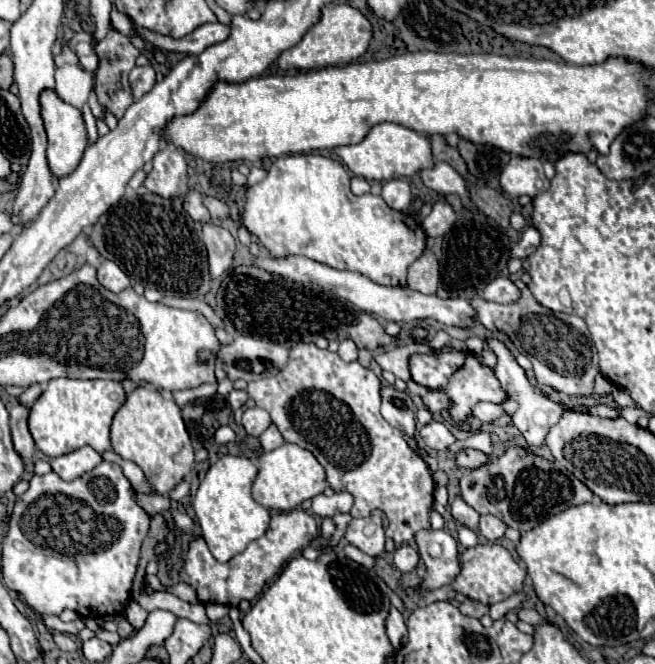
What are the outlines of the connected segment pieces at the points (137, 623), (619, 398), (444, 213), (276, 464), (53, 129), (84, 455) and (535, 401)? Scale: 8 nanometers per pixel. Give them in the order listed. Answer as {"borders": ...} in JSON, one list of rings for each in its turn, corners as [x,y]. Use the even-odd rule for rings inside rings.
{"borders":[[[[127,607],[125,609],[125,617],[127,621],[135,627],[135,629],[141,629],[145,619],[147,619],[147,611],[143,607]]],[[[611,385],[611,397],[615,399],[615,403],[617,403],[619,407],[637,407],[635,401],[629,397],[629,393],[627,393],[625,389],[617,387],[617,385]]],[[[435,201],[421,227],[431,237],[444,237],[451,233],[456,220],[456,213],[447,201]]],[[[285,443],[273,451],[267,451],[261,455],[259,461],[261,465],[259,475],[253,483],[253,499],[269,509],[275,511],[297,509],[305,499],[313,499],[315,495],[321,495],[327,489],[325,469],[321,467],[321,463],[317,463],[311,451],[305,451],[295,443]]],[[[43,91],[41,93],[41,115],[43,115],[47,137],[49,137],[49,147],[47,147],[49,169],[57,179],[71,175],[77,169],[77,163],[81,161],[81,155],[87,147],[87,131],[85,131],[83,115],[77,107],[61,101],[55,95],[55,91]]],[[[81,447],[81,449],[75,449],[67,455],[61,455],[61,457],[55,457],[51,459],[51,469],[65,481],[73,481],[77,477],[81,477],[83,473],[89,473],[93,467],[97,467],[101,463],[101,455],[91,449],[91,447]]],[[[495,337],[485,339],[485,349],[489,349],[489,351],[495,353],[497,365],[495,365],[493,371],[495,371],[497,379],[501,381],[503,389],[509,393],[509,397],[519,403],[519,409],[517,409],[517,413],[513,415],[513,425],[521,431],[521,435],[525,437],[525,441],[527,441],[529,447],[541,447],[543,441],[545,441],[545,435],[547,435],[549,427],[559,421],[559,417],[563,415],[565,409],[563,409],[559,403],[555,403],[555,401],[551,401],[551,399],[545,399],[535,387],[531,387],[531,383],[527,381],[525,371],[519,367],[519,363],[515,361],[513,353],[511,353],[499,339],[495,339]]]]}

